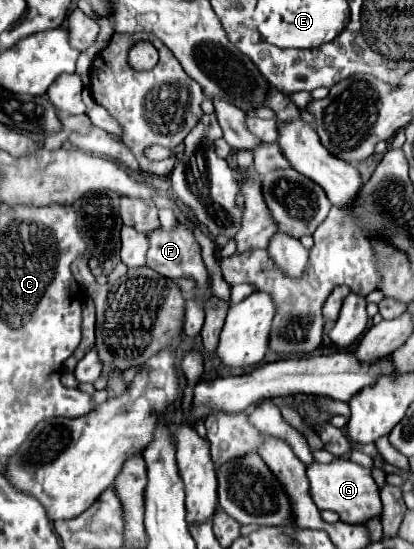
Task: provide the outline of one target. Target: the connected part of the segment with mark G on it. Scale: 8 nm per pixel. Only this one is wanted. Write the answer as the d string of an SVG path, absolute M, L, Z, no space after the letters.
M335 457L331 463L313 461L311 465L307 465L307 479L313 503L321 511L329 509L339 513L341 521L345 523L365 523L367 519L381 515L379 487L371 475L371 469L365 469L347 457Z

